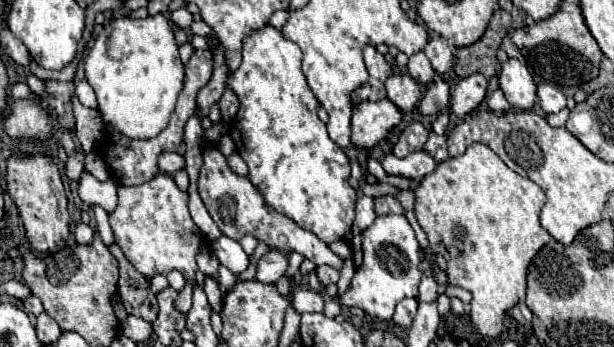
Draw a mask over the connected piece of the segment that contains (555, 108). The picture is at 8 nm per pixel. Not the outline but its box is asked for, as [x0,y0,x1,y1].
[538,83,566,114]

